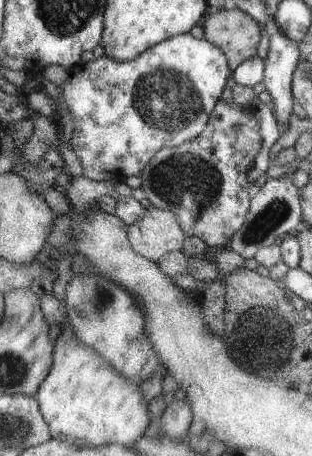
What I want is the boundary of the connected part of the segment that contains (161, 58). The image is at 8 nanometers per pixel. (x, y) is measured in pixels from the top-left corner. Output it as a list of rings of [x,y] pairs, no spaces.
[[[183,33],[159,41],[158,44],[145,49],[144,52],[133,60],[117,60],[104,53],[103,56],[96,58],[94,61],[77,65],[76,68],[70,68],[70,75],[66,83],[62,85],[65,103],[70,109],[75,123],[75,129],[68,144],[74,149],[82,163],[83,175],[96,181],[124,182],[126,177],[141,176],[145,165],[149,163],[160,148],[173,148],[185,141],[194,139],[205,128],[206,122],[209,119],[209,113],[216,105],[220,98],[220,91],[224,89],[224,85],[227,85],[231,75],[231,69],[228,69],[229,65],[226,65],[226,58],[218,46],[206,41],[204,38],[196,39],[190,33]]]

